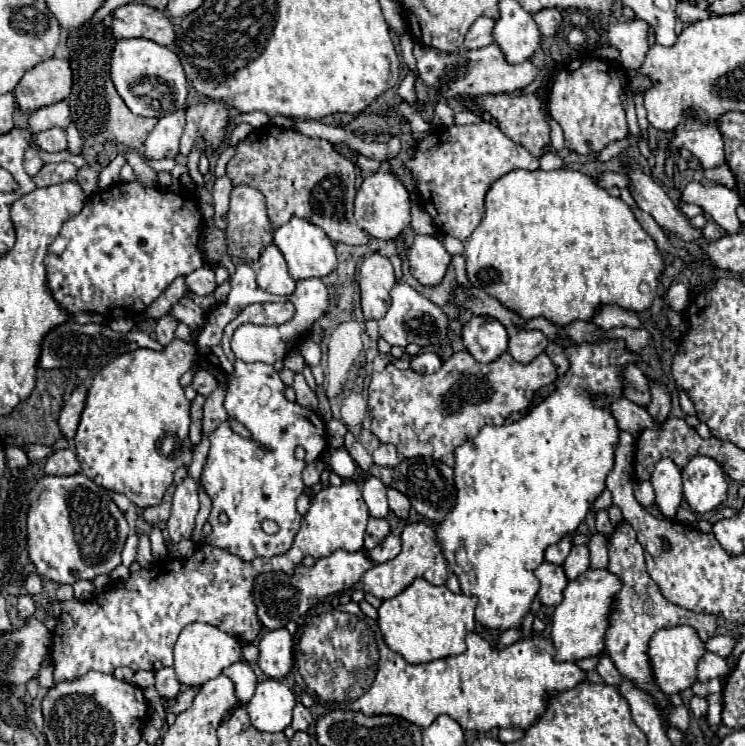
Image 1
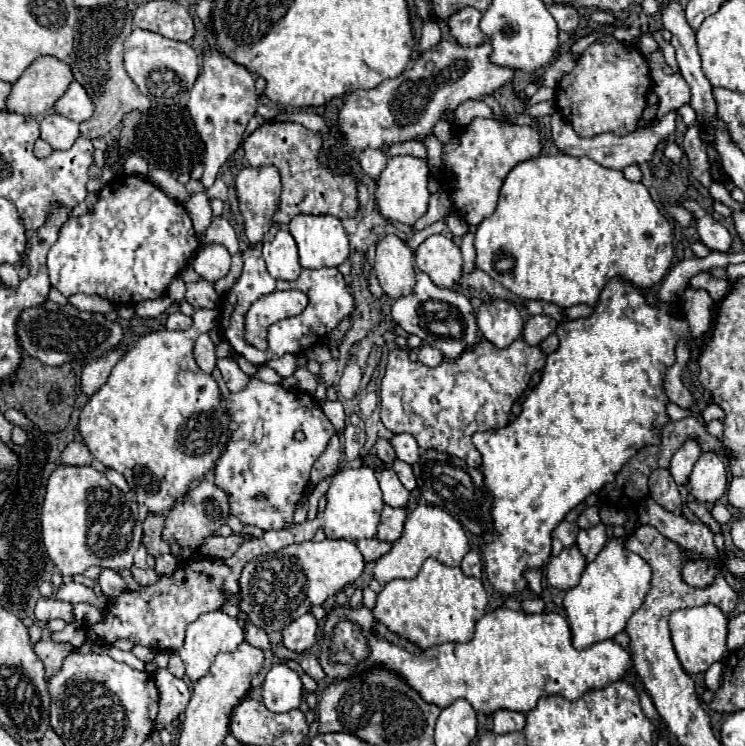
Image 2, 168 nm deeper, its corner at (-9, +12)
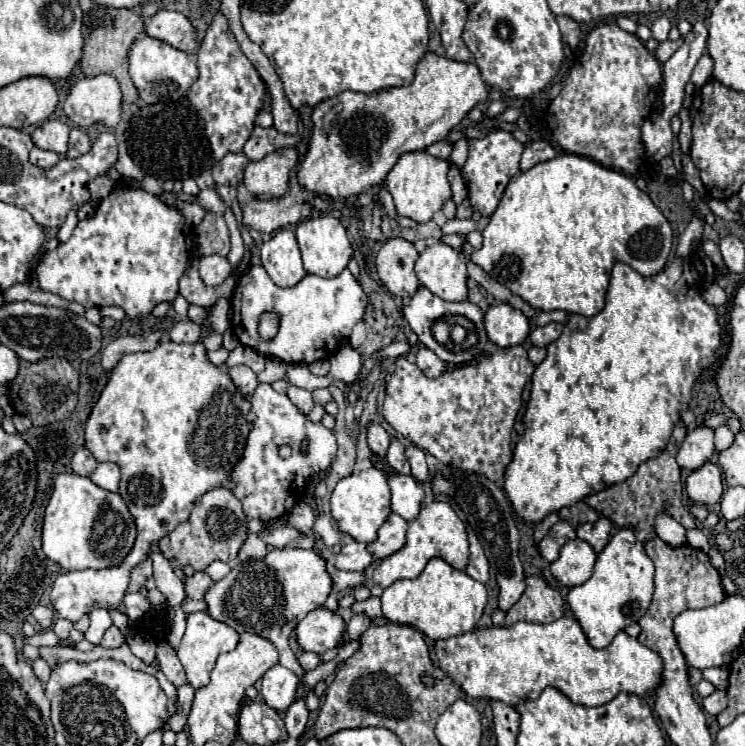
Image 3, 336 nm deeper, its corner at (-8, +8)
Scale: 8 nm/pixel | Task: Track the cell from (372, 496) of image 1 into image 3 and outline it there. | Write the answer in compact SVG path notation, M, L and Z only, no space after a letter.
M396 474L390 478L390 490L392 490L392 512L396 512L408 522L414 520L424 500L422 486L414 480L414 476Z

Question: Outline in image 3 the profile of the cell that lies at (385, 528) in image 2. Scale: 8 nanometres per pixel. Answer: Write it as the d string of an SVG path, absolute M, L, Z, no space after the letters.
M390 514L388 520L378 530L378 538L366 546L368 552L376 560L382 560L398 552L406 544L406 530L408 530L408 522L398 514Z

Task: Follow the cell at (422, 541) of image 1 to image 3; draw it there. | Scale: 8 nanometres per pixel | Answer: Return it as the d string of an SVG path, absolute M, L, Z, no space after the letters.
M434 500L426 504L420 510L420 516L410 522L408 532L406 532L406 544L398 552L390 554L388 558L380 560L380 564L374 570L374 584L388 588L392 582L398 578L418 578L424 566L428 564L430 558L444 558L452 568L456 570L466 570L468 556L470 556L470 544L468 544L468 534L464 528L464 522L458 518L454 508L448 502Z

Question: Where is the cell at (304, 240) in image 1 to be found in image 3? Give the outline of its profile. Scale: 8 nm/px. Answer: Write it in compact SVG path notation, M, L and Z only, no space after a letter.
M322 214L318 218L308 218L308 220L300 222L296 228L296 238L300 244L306 272L322 276L322 278L332 278L332 276L340 274L348 266L350 254L354 254L352 244L350 244L348 234L346 234L346 228L332 214Z

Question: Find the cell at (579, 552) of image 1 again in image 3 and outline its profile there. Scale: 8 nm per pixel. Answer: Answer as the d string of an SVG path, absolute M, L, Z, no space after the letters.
M604 516L598 518L594 524L588 524L586 522L586 524L580 524L576 528L578 538L590 542L596 552L600 552L608 544L610 532L612 532L612 522L610 522L610 518L604 518Z

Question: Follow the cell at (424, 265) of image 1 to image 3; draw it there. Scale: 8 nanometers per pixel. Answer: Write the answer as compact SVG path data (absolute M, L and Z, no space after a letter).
M436 242L420 254L416 260L416 274L424 288L444 300L460 302L468 298L466 262L460 252L444 242Z

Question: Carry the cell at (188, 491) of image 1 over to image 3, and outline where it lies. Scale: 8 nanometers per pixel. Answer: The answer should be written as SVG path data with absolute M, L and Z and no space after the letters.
M214 488L196 502L190 518L184 524L178 524L158 542L158 548L172 568L192 566L194 570L206 570L208 564L214 560L232 562L240 552L246 536L248 518L242 510L242 502L228 488Z

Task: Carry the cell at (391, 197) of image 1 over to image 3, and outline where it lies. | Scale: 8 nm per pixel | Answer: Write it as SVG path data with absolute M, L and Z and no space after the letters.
M414 150L414 152L402 154L386 178L386 186L394 198L396 212L400 216L412 218L416 222L432 220L434 212L442 210L444 202L452 198L452 190L450 190L450 182L448 182L450 166L452 166L450 160L436 158L436 156L428 154L426 150Z

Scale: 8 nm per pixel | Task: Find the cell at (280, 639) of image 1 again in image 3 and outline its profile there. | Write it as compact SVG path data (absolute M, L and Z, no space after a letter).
M322 608L312 610L302 622L296 626L298 644L302 650L324 654L330 648L336 648L344 634L344 620L340 614Z

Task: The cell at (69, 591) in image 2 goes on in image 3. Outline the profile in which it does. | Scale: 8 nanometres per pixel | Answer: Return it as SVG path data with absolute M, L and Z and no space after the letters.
M38 605L32 610L32 616L38 620L38 624L43 628L50 628L53 619L53 609Z

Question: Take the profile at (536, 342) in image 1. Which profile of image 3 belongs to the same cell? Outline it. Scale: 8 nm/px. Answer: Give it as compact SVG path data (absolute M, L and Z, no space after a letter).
M550 322L550 324L542 326L542 328L534 328L530 332L530 340L532 340L534 346L548 346L550 342L554 342L562 334L562 328L564 328L564 324Z

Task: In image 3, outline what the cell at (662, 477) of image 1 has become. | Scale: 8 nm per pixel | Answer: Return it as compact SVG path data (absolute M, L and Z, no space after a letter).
M698 426L690 430L678 450L678 464L680 468L696 470L706 464L714 456L714 428Z

